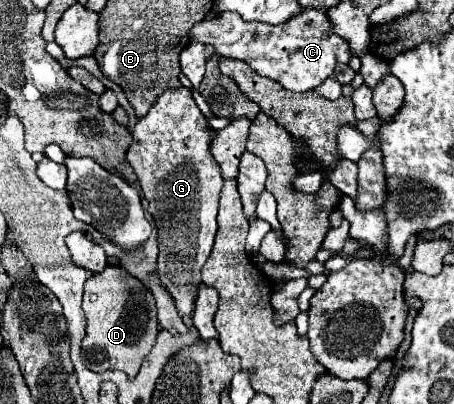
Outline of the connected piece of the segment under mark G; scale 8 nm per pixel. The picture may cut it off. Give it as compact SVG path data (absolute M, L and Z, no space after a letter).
M178 87L178 89L166 89L150 107L148 115L140 117L134 133L132 133L132 145L126 153L126 161L132 165L134 173L138 175L138 183L142 187L144 197L148 199L148 211L152 213L156 227L158 227L158 275L168 289L168 293L174 297L176 307L184 319L190 319L194 311L194 297L196 297L196 285L200 285L200 269L206 263L210 249L214 245L216 235L216 215L218 215L218 201L220 201L220 189L224 179L220 179L220 165L216 165L216 159L212 157L212 137L216 135L216 129L208 125L208 119L198 109L192 89Z

